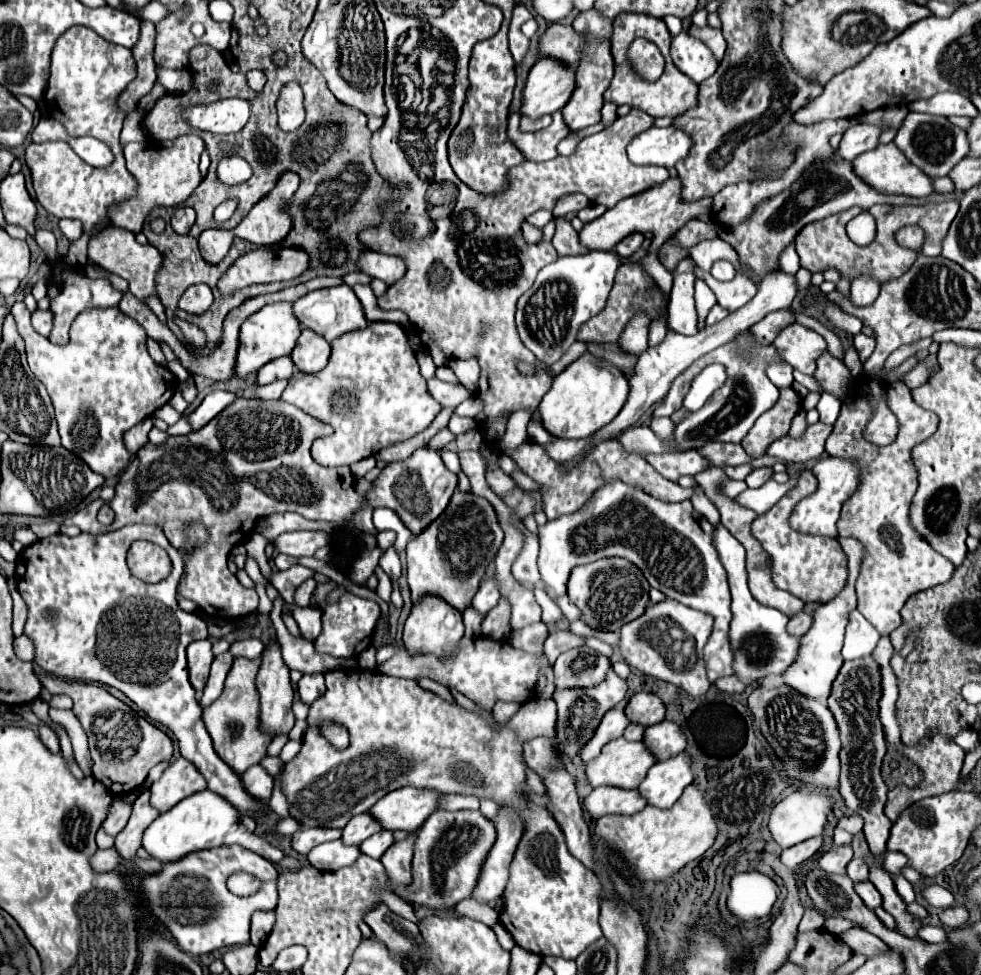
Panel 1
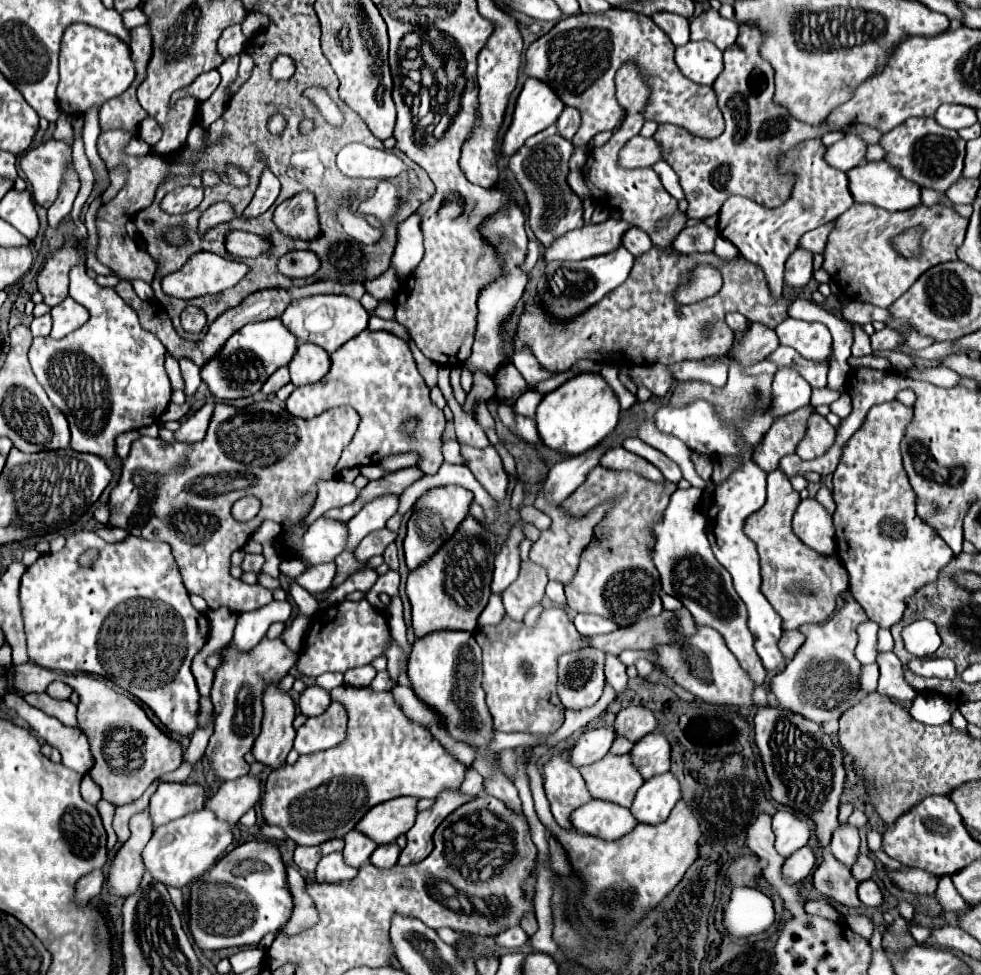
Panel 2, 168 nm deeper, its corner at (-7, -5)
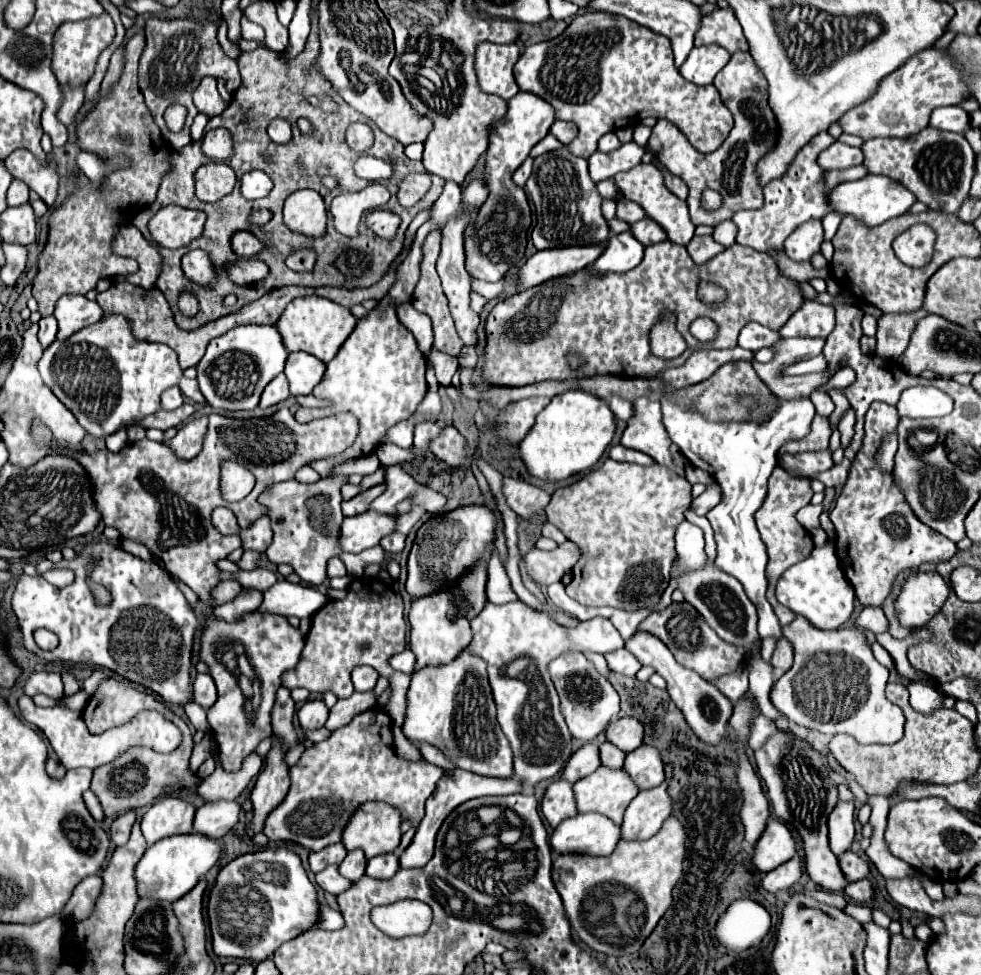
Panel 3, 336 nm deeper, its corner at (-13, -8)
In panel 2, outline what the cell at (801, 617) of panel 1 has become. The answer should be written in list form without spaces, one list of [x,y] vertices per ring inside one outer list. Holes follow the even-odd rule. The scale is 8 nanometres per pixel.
[[[798,629],[784,631],[784,635],[780,639],[780,649],[784,649],[784,655],[788,655],[788,661],[796,655],[796,651],[804,645],[804,641],[806,641],[806,637]]]

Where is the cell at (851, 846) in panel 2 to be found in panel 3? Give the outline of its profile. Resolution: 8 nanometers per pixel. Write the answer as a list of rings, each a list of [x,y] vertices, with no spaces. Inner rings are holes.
[[[838,800],[828,816],[828,838],[834,854],[842,854],[854,840],[854,802]]]

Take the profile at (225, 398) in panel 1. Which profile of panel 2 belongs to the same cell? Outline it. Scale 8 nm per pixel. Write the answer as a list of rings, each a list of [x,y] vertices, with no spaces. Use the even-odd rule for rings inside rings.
[[[206,403],[202,409],[198,409],[196,413],[188,415],[180,429],[176,431],[176,441],[182,441],[182,443],[196,443],[196,441],[202,441],[204,435],[206,435],[206,429],[208,429],[208,423],[212,419],[212,413],[214,413],[214,405],[216,403]]]

